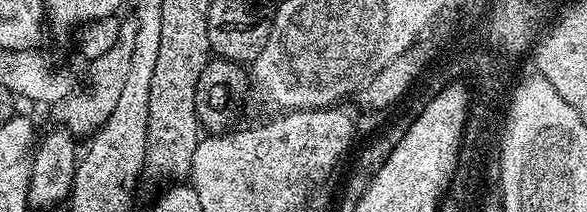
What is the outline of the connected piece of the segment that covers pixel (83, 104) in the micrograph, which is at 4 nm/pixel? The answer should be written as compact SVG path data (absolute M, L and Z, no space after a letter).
M132 18L120 21L117 29L117 41L107 54L99 54L89 65L89 92L75 90L67 98L63 98L58 104L52 105L51 112L58 125L64 126L74 137L92 137L97 129L101 128L115 110L119 102L119 94L123 91L123 82L127 82L127 73L131 71L131 54L135 50L135 34L137 33L137 22Z

